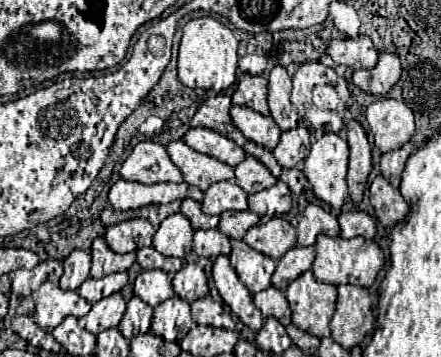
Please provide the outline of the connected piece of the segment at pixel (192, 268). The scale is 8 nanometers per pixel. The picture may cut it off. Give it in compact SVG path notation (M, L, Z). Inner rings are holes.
M185 263L183 269L177 271L175 277L171 279L171 285L173 285L175 295L189 303L205 297L209 291L205 271L197 263Z

